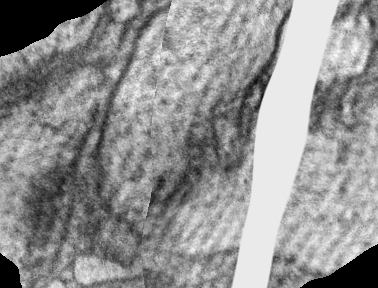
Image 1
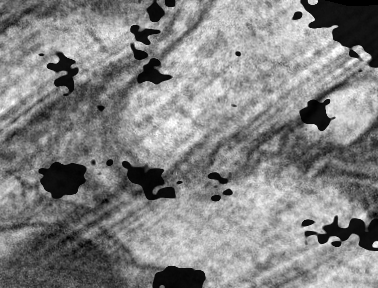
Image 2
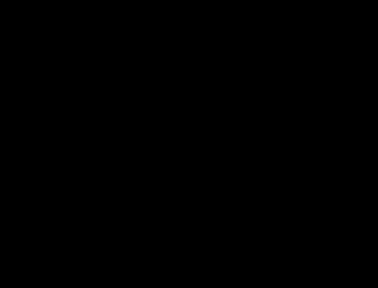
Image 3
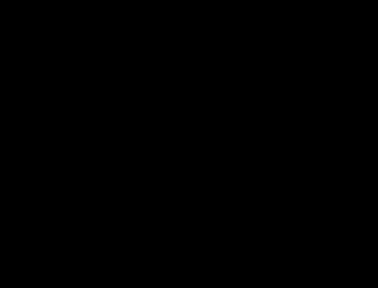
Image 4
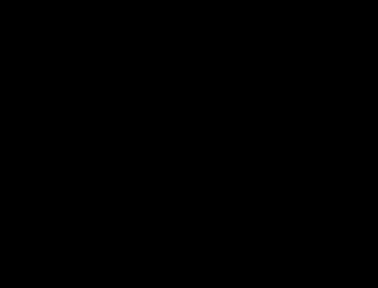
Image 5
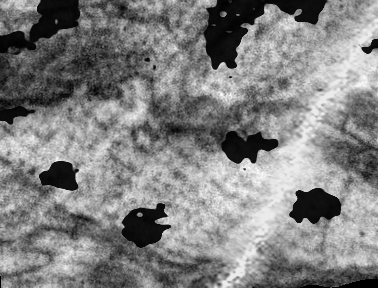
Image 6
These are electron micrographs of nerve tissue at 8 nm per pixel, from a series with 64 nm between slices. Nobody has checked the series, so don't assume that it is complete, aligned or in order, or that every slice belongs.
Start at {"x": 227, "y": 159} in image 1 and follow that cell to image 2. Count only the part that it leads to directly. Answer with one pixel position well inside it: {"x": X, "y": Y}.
{"x": 231, "y": 157}

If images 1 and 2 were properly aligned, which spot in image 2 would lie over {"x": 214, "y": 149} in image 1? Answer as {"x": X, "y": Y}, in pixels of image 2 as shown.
{"x": 201, "y": 173}

